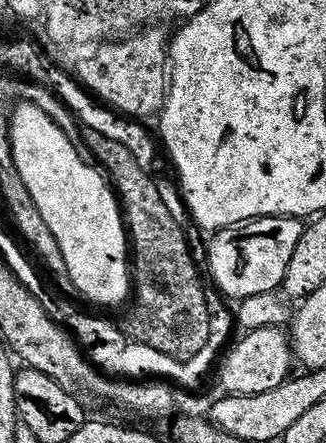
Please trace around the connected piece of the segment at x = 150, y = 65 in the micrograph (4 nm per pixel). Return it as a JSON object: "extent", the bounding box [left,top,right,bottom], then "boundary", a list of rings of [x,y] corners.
{"extent":[74,31,168,117],"boundary":[[[144,31],[142,34],[139,34],[139,37],[136,37],[134,39],[130,39],[122,43],[110,43],[110,44],[109,43],[110,42],[101,44],[97,48],[97,50],[99,49],[97,57],[94,57],[92,59],[84,59],[77,63],[76,72],[74,72],[74,75],[75,78],[79,81],[80,85],[83,88],[86,88],[89,92],[93,93],[93,91],[95,91],[95,93],[98,94],[100,98],[107,99],[108,102],[106,103],[109,104],[111,108],[117,109],[119,112],[121,112],[123,116],[138,117],[136,115],[150,115],[153,113],[153,111],[154,114],[161,112],[162,105],[164,102],[164,92],[167,90],[168,83],[166,80],[165,70],[163,69],[162,71],[161,69],[162,59],[165,60],[166,57],[166,43],[160,38],[160,33],[152,33],[152,35],[150,35],[149,33]]]}

